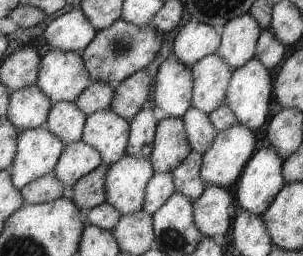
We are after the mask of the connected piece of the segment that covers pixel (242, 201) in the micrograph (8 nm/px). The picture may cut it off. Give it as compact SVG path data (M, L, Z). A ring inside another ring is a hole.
M274 145L254 153L234 188L241 210L262 215L270 208L287 183L285 162L286 158Z

